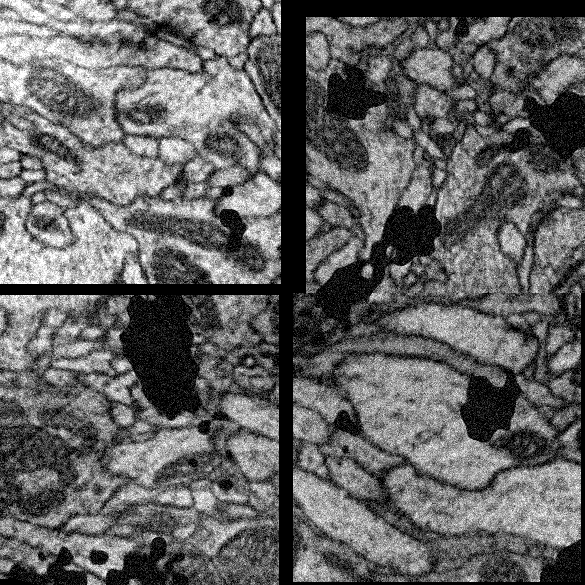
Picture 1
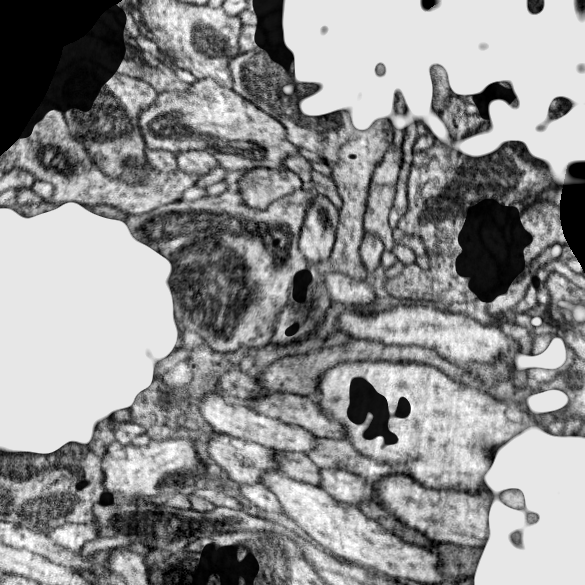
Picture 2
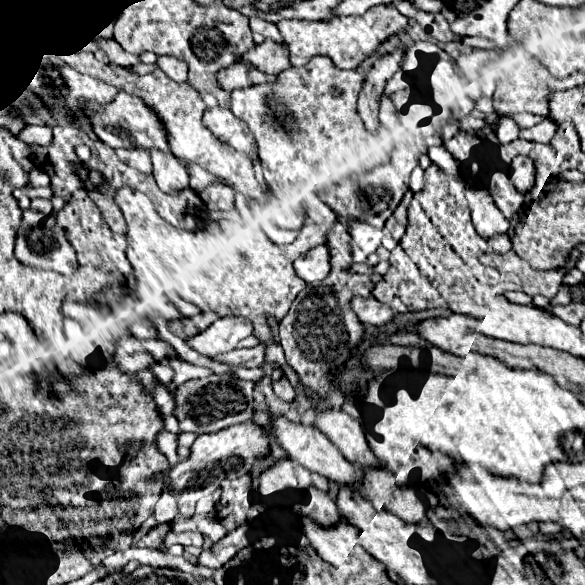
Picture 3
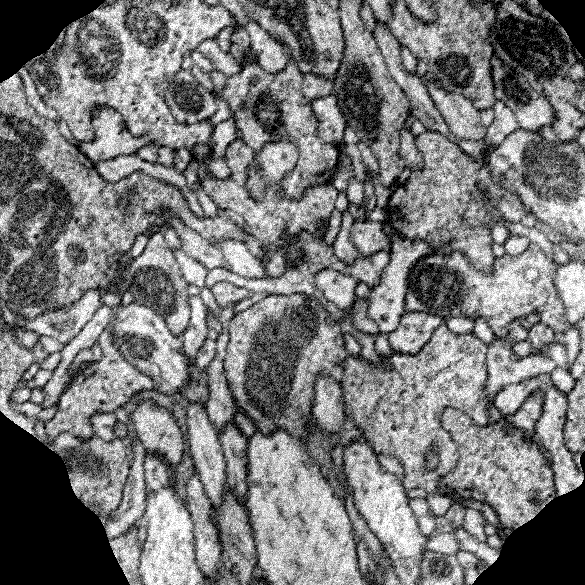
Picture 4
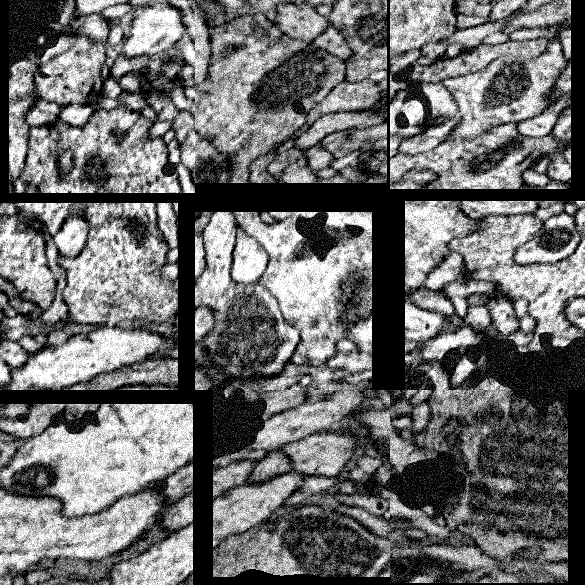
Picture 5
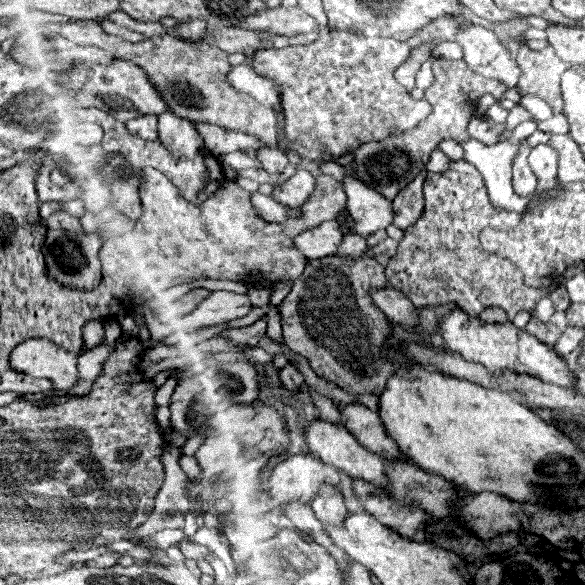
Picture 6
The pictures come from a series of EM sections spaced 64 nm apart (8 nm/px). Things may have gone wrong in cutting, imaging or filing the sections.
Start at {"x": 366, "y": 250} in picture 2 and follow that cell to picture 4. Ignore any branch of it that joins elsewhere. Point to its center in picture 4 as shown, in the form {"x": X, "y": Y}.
{"x": 386, "y": 307}

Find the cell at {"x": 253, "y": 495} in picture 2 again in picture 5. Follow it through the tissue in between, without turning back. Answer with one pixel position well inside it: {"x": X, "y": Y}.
{"x": 313, "y": 485}

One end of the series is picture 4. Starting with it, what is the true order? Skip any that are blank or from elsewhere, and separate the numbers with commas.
4, 6, 3, 5, 1, 2

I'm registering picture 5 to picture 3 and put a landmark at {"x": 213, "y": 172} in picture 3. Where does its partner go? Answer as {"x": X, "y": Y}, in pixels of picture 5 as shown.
{"x": 351, "y": 130}

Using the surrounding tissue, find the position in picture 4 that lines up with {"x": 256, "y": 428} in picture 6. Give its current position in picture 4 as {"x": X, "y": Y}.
{"x": 157, "y": 352}

